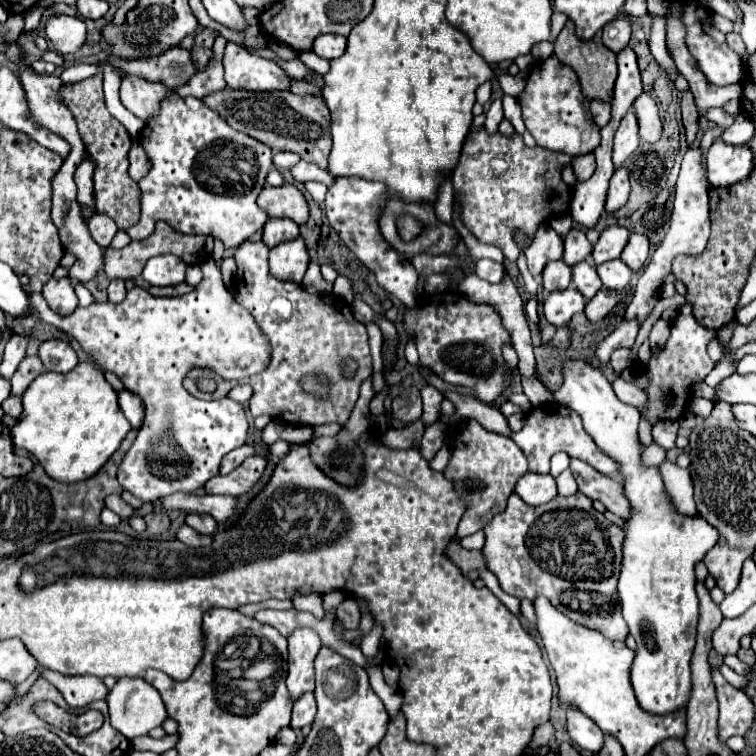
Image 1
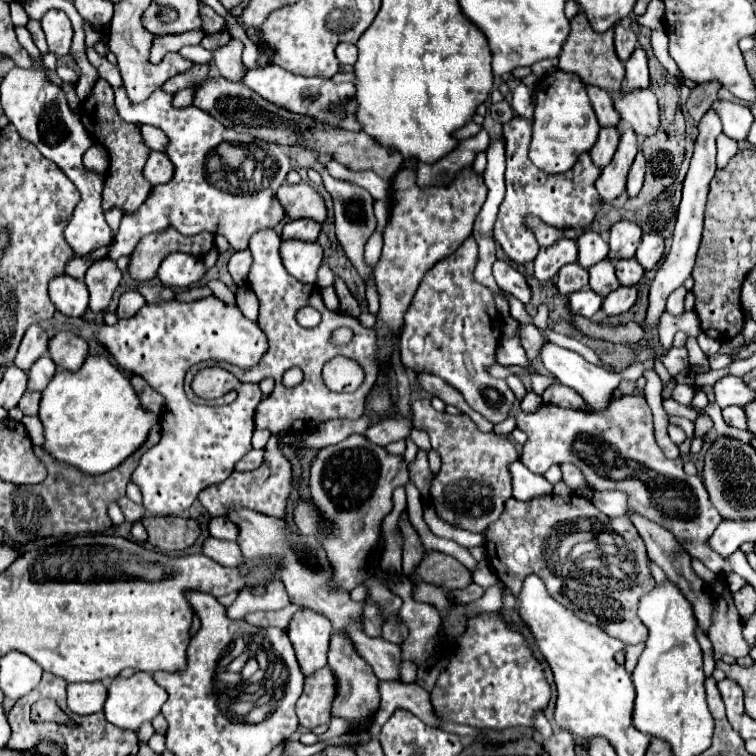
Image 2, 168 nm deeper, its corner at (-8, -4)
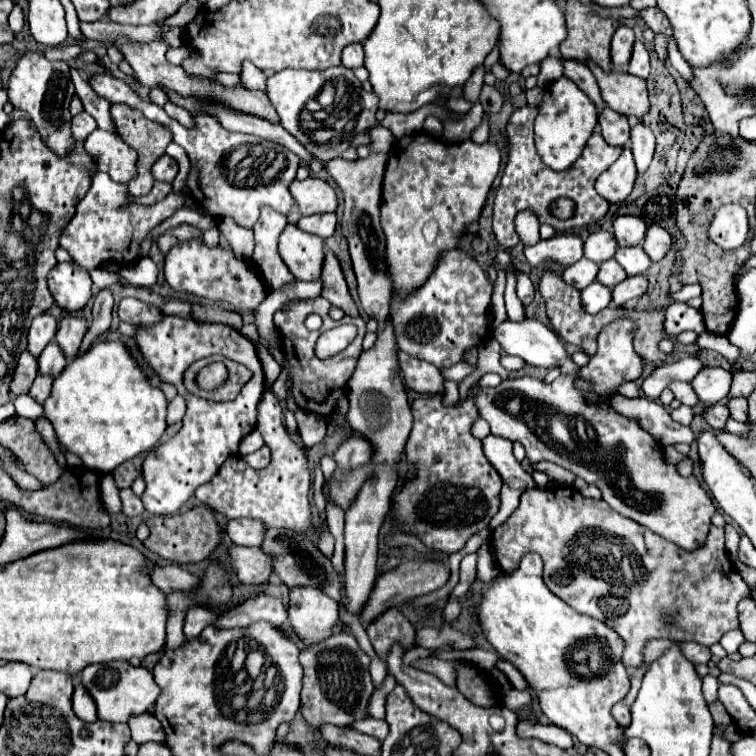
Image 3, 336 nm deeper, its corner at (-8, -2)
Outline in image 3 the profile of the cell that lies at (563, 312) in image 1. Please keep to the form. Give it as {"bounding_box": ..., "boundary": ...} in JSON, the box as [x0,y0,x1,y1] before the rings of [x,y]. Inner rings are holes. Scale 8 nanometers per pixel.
{"bounding_box":[582,282,610,314],"boundary":[[[594,282],[582,290],[582,304],[588,314],[598,314],[610,304],[610,300],[610,288],[604,288],[600,282]]]}

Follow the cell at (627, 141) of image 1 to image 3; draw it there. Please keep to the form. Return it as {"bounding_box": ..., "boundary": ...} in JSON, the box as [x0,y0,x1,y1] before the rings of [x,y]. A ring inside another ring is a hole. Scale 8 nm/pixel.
{"bounding_box":[596,146,636,204],"boundary":[[[624,146],[620,158],[596,180],[596,192],[610,204],[618,204],[624,202],[626,196],[632,192],[634,180],[636,180],[634,158],[630,146]]]}

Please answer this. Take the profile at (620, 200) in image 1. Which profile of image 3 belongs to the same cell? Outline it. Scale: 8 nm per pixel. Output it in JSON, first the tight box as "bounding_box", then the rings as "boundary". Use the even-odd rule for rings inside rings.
{"bounding_box":[630,122,654,174],"boundary":[[[638,122],[632,128],[632,134],[630,134],[630,150],[634,154],[638,174],[646,172],[646,168],[652,162],[652,154],[654,154],[654,134],[652,134],[652,130],[646,124]]]}

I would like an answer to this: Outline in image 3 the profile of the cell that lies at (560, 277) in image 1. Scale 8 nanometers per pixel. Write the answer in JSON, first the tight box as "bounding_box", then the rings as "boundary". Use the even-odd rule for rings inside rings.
{"bounding_box":[562,258,598,290],"boundary":[[[582,258],[582,260],[578,260],[576,264],[568,266],[568,268],[564,270],[562,278],[564,278],[566,284],[574,286],[576,290],[584,290],[588,284],[594,282],[596,274],[598,274],[598,264]]]}

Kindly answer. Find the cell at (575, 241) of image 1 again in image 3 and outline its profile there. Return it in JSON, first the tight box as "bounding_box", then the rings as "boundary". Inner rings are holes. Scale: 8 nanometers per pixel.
{"bounding_box":[584,232,616,262],"boundary":[[[592,232],[584,242],[584,256],[592,262],[604,262],[610,260],[616,252],[616,240],[610,232]]]}

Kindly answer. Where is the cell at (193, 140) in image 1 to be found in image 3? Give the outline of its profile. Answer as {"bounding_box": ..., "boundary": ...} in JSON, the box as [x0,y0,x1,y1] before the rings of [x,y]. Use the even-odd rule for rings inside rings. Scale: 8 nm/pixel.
{"bounding_box":[88,74,300,230],"boundary":[[[92,74],[88,84],[98,96],[110,102],[128,104],[132,110],[138,110],[146,118],[156,120],[172,130],[174,142],[180,144],[190,158],[186,188],[212,218],[230,216],[238,226],[250,230],[260,218],[262,206],[270,206],[280,214],[288,214],[294,206],[288,186],[296,176],[300,160],[288,148],[276,146],[274,142],[264,142],[262,138],[256,138],[252,134],[234,134],[226,130],[216,116],[210,116],[206,112],[192,114],[194,128],[186,128],[178,120],[170,118],[162,106],[144,102],[124,80],[112,74]]]}

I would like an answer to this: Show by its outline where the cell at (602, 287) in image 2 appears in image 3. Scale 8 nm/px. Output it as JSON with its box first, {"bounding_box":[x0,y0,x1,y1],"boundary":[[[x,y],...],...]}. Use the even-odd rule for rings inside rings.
{"bounding_box":[596,258,626,288],"boundary":[[[610,258],[610,260],[606,260],[606,262],[600,264],[600,270],[598,270],[596,282],[604,284],[604,286],[608,286],[608,288],[614,288],[614,286],[620,284],[624,278],[626,278],[624,268],[622,268],[614,258]]]}

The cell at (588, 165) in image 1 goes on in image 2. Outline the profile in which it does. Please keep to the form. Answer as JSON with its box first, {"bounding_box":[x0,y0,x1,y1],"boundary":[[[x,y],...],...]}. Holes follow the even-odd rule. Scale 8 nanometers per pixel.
{"bounding_box":[590,126,622,168],"boundary":[[[608,126],[608,128],[600,130],[600,136],[598,136],[596,144],[590,150],[590,156],[592,156],[596,166],[604,168],[612,160],[614,152],[616,152],[616,146],[620,142],[620,134],[622,132],[620,132],[618,126]]]}

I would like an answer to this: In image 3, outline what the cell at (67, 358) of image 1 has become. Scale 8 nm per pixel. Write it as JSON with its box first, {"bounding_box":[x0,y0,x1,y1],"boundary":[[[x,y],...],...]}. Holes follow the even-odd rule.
{"bounding_box":[54,318,88,358],"boundary":[[[64,318],[58,324],[54,342],[60,346],[60,350],[64,352],[66,358],[74,358],[78,354],[78,348],[82,344],[82,338],[88,330],[88,322],[82,318]]]}

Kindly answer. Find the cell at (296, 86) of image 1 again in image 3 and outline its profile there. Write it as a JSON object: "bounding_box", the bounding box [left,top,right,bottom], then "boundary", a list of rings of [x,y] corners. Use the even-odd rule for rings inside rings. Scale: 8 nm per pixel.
{"bounding_box":[368,126,392,152],"boundary":[[[374,126],[368,130],[370,138],[372,138],[372,152],[388,152],[392,146],[392,132],[384,126]]]}

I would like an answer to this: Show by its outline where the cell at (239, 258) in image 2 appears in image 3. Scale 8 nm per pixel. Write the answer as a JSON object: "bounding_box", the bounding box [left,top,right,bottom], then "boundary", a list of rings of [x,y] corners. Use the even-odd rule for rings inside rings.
{"bounding_box":[218,218,254,260],"boundary":[[[232,218],[218,220],[218,230],[230,242],[230,248],[232,248],[232,252],[234,252],[236,258],[244,258],[244,260],[252,258],[252,250],[254,250],[252,230],[238,228],[236,222],[232,222]]]}

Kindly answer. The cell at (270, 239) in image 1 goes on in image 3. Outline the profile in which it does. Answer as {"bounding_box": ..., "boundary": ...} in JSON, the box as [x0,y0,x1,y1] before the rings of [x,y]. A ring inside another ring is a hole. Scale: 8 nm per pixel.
{"bounding_box":[296,214,336,238],"boundary":[[[316,214],[316,216],[302,216],[296,224],[300,230],[320,236],[320,238],[328,238],[334,234],[336,228],[336,214]]]}

